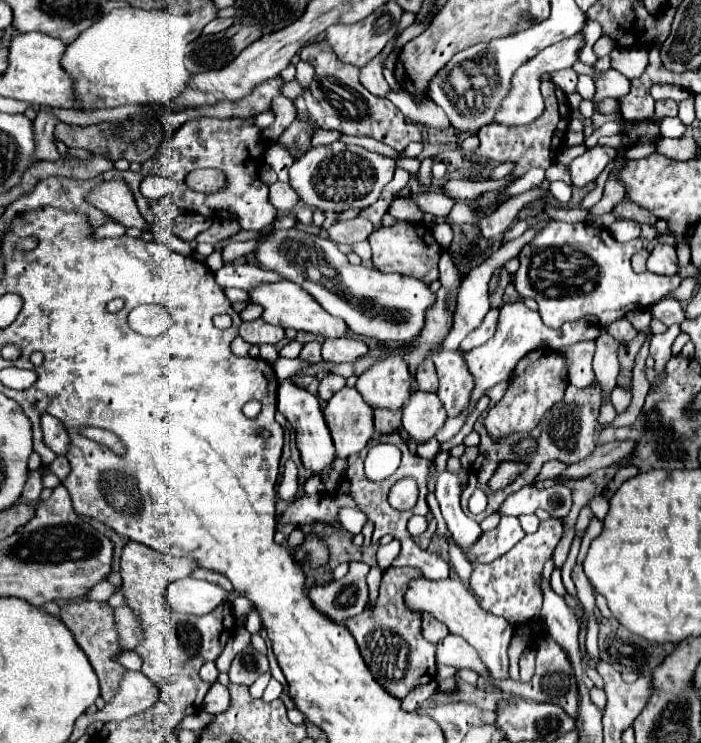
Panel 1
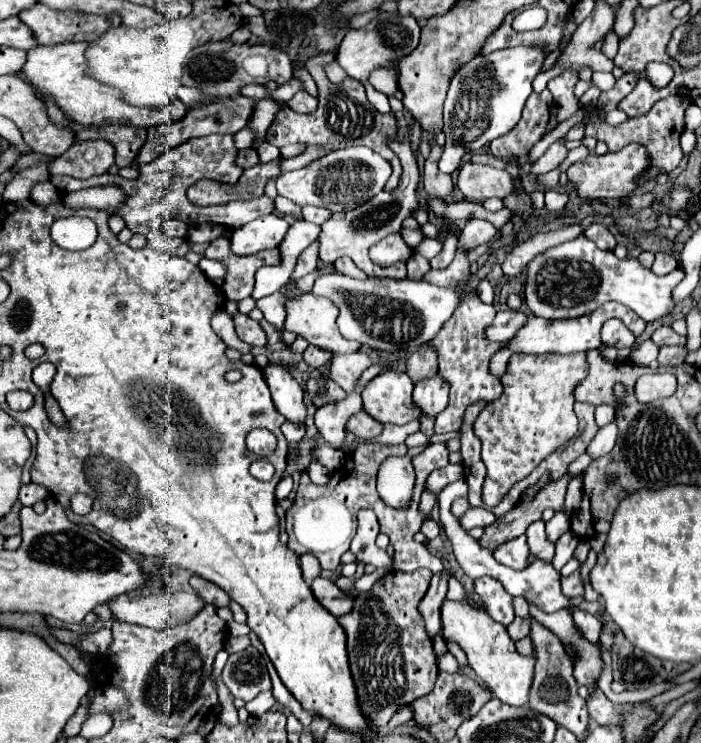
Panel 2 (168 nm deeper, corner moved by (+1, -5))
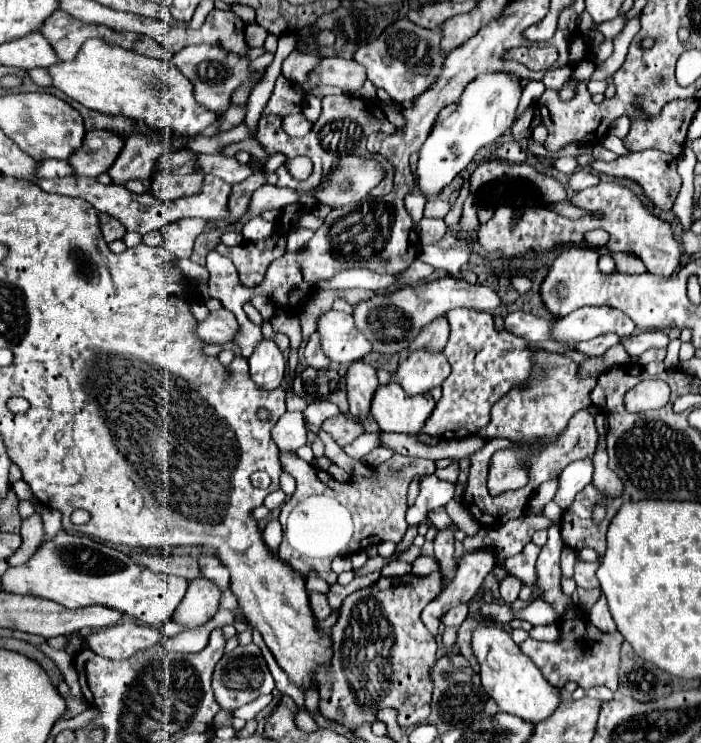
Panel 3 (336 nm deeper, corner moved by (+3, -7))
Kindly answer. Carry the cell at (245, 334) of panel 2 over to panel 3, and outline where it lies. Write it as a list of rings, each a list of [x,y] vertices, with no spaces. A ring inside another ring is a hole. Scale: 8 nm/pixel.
[[[218,309],[210,311],[210,315],[204,321],[198,321],[194,327],[194,335],[204,343],[230,343],[232,337],[238,331],[238,323],[232,311]]]

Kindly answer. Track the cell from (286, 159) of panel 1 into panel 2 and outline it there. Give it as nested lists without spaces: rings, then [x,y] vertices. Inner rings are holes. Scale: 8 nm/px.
[[[270,143],[260,145],[260,147],[258,147],[258,153],[260,153],[260,161],[262,161],[262,163],[268,163],[268,161],[272,161],[272,159],[278,159],[278,157],[280,157],[278,147],[274,147],[274,145],[270,145]]]

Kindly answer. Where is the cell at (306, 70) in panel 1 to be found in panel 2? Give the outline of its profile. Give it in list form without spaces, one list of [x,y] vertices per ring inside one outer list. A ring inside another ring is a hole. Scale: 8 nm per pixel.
[[[300,89],[290,101],[288,101],[288,107],[294,109],[296,113],[312,113],[318,105],[318,99],[314,95],[310,95],[306,89]]]

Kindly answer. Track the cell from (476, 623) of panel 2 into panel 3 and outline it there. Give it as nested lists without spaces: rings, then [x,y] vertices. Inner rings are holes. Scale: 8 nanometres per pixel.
[[[480,625],[474,629],[472,647],[480,661],[480,677],[484,691],[496,701],[498,709],[528,723],[536,725],[548,719],[562,703],[562,693],[558,687],[550,685],[536,663],[520,651],[520,647],[510,639],[510,633],[498,625]]]

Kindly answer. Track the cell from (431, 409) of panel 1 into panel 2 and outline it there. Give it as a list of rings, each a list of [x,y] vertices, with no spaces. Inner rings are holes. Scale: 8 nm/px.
[[[430,377],[430,381],[420,381],[414,385],[414,403],[422,415],[436,417],[448,405],[448,383],[444,379]]]

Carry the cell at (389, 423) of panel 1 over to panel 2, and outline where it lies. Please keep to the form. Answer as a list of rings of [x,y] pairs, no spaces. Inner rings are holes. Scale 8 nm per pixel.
[[[366,411],[356,413],[356,417],[352,417],[352,421],[348,421],[348,431],[352,431],[360,439],[374,439],[382,433],[382,429],[384,429],[384,425],[374,421],[374,417],[370,417]]]

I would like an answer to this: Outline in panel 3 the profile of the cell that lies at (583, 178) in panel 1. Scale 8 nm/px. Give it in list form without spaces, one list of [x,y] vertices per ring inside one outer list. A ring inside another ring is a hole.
[[[646,149],[646,151],[630,153],[630,155],[624,155],[624,157],[618,157],[618,159],[610,161],[610,163],[596,161],[592,165],[592,169],[598,171],[598,173],[604,173],[604,175],[610,175],[610,177],[622,177],[622,179],[636,181],[644,189],[646,197],[652,199],[654,205],[664,209],[664,211],[672,211],[674,201],[678,197],[678,191],[682,187],[682,177],[676,171],[676,157],[672,157],[668,153],[662,153],[658,149]]]

